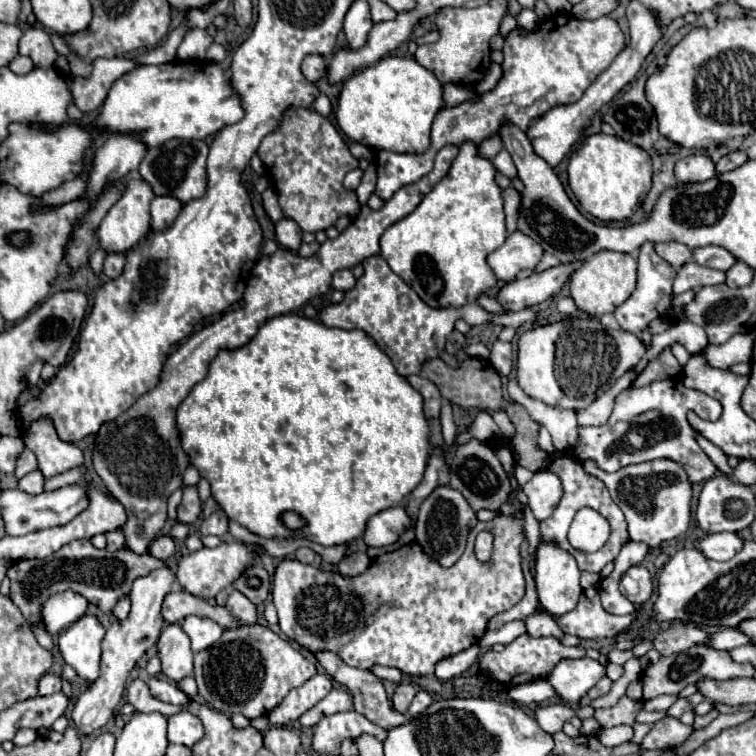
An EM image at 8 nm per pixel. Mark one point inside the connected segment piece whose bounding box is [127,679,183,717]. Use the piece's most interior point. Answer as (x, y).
(138, 694)

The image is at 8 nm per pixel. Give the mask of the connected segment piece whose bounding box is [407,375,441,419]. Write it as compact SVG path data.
M409 375L407 381L411 383L413 389L417 389L423 395L423 399L425 399L425 415L429 419L439 417L439 413L441 413L441 395L439 395L437 387L429 379L423 379L419 375Z

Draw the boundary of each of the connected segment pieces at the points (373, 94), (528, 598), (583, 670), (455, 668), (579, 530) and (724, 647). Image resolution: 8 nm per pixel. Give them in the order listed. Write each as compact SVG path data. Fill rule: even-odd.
M383 57L375 65L363 69L359 75L353 75L345 81L339 95L335 117L339 129L351 141L363 143L371 149L385 149L397 153L423 153L431 143L431 123L443 107L445 107L443 85L433 71L419 65L413 57Z
M523 537L521 557L523 557L523 571L525 571L525 579L527 579L527 593L525 593L525 597L523 597L515 607L511 607L509 611L503 611L503 613L495 615L495 617L489 621L487 629L491 629L491 631L495 631L495 629L499 629L501 625L505 625L505 623L509 623L509 621L515 621L515 619L525 621L529 615L533 615L533 613L537 613L537 611L543 609L541 603L539 603L539 597L537 597L537 591L535 591L533 575L531 575L531 571L529 571L529 553L527 553L527 547L529 547L529 545L527 545L527 537Z
M563 659L555 665L547 681L565 703L577 703L601 677L605 667L593 659Z
M471 645L467 651L461 651L457 655L441 659L437 663L437 679L447 681L447 679L461 675L463 671L467 671L475 663L477 655L479 655L479 645Z
M581 509L569 529L569 541L574 549L593 553L603 547L609 538L609 522L593 509Z
M721 629L721 631L715 631L709 635L707 645L717 651L731 651L731 649L735 649L739 645L747 645L747 643L749 643L749 639L743 633L739 633L737 629Z

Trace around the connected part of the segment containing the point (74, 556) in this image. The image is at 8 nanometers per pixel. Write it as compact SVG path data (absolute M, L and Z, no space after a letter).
M75 539L67 545L63 545L57 553L53 553L47 559L27 559L27 561L15 561L9 565L7 577L11 579L11 595L9 599L19 607L23 617L31 625L43 625L41 607L43 603L59 593L59 591L77 591L89 599L89 603L97 605L101 611L109 613L113 611L115 603L131 593L131 583L137 577L149 575L151 571L167 567L165 561L159 561L151 557L149 553L137 555L131 549L119 549L115 553L109 553L105 549L95 549L89 539Z

